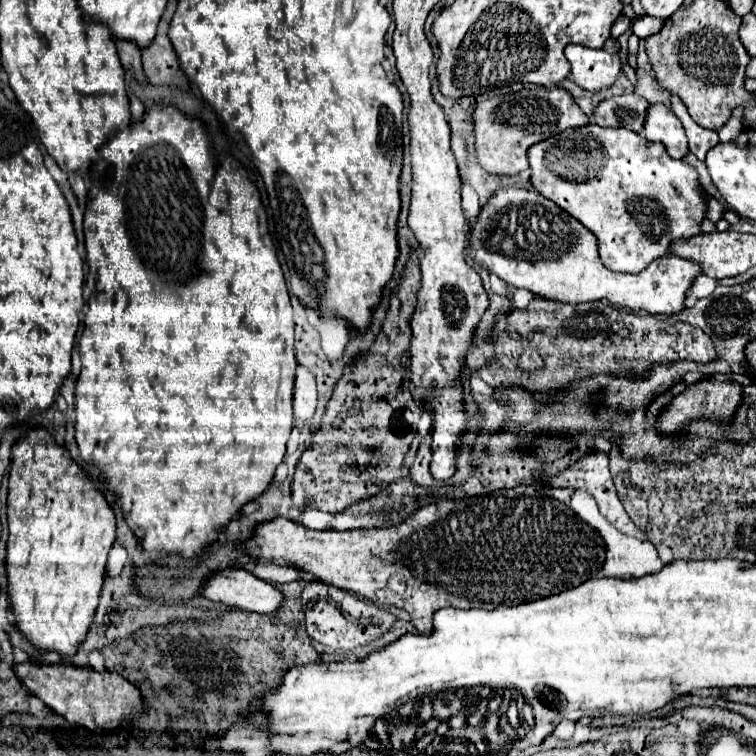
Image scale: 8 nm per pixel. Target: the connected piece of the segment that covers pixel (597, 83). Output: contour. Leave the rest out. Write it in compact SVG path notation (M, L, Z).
M568 44L564 52L572 64L572 80L590 92L610 88L622 70L620 58L608 54L606 50L592 50L580 44Z

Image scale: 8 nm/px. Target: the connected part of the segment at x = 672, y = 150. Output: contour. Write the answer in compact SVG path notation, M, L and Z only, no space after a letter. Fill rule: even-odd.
M652 104L646 114L644 136L654 142L662 142L672 158L684 158L688 154L688 140L678 116L664 104Z

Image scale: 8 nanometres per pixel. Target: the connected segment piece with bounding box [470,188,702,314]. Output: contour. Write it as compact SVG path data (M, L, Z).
M500 188L490 198L490 202L482 208L478 216L478 222L472 226L470 246L476 250L474 260L486 264L486 268L492 274L496 274L498 278L502 278L504 282L516 288L526 288L542 298L568 302L568 304L608 300L614 306L630 308L630 310L646 310L650 314L678 314L680 310L684 310L686 308L684 300L688 296L688 290L694 278L702 274L700 262L692 262L690 258L686 260L676 254L664 254L656 258L640 274L612 272L602 266L596 236L586 226L582 226L576 218L566 214L560 206L556 206L552 200L544 198L536 190L524 190L524 188Z

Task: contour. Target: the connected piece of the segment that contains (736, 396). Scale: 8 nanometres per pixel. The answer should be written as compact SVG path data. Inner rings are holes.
M714 378L708 380L698 380L690 386L686 386L686 390L682 390L680 394L672 396L672 400L668 402L668 406L664 406L662 414L660 414L660 422L658 422L658 430L666 432L666 434L676 434L680 430L684 430L684 426L694 420L694 418L712 418L712 420L722 420L728 422L734 414L734 410L738 408L738 404L742 404L742 384L734 382L734 380L724 380L718 382Z

